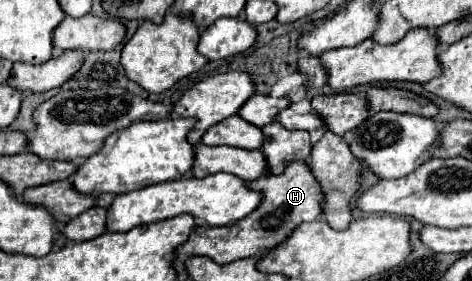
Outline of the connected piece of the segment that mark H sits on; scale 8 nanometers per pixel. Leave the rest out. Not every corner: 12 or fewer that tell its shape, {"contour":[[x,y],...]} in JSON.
{"contour":[[305,162],[249,184],[261,204],[243,220],[195,226],[177,256],[217,264],[281,244],[321,212]]}

